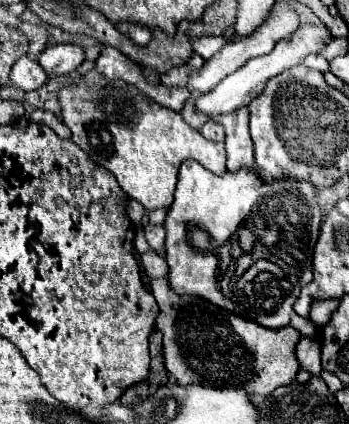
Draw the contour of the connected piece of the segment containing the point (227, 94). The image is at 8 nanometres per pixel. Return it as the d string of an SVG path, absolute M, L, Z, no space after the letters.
M302 24L296 32L292 32L290 38L286 40L280 40L274 50L266 56L258 56L258 58L252 58L250 62L246 62L242 68L238 68L236 72L232 72L230 76L226 76L214 90L210 90L208 94L204 94L202 98L196 100L196 110L206 114L208 118L214 118L218 114L228 114L228 112L234 112L242 106L248 106L266 86L266 82L280 74L282 70L286 68L292 68L292 66L298 66L308 54L318 54L322 52L322 48L328 46L328 42L332 40L332 34L330 30L324 26L324 24Z

